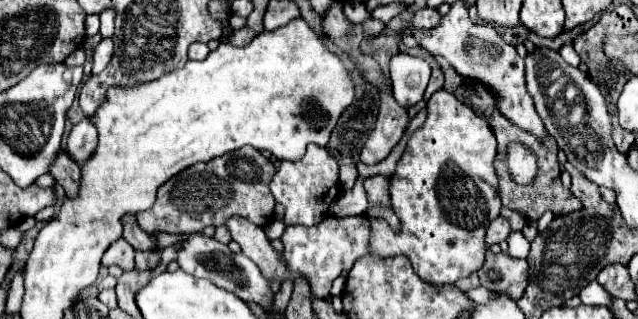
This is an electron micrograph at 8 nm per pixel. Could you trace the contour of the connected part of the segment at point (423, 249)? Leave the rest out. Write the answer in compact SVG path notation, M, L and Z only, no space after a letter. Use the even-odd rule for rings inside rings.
M436 91L428 99L426 109L428 115L424 125L408 139L406 151L390 177L390 203L400 219L400 231L394 231L382 217L370 219L368 251L376 257L406 255L422 281L430 285L454 285L458 279L476 273L484 265L484 255L488 251L484 243L486 229L500 215L502 203L494 169L498 145L488 123L448 91Z

